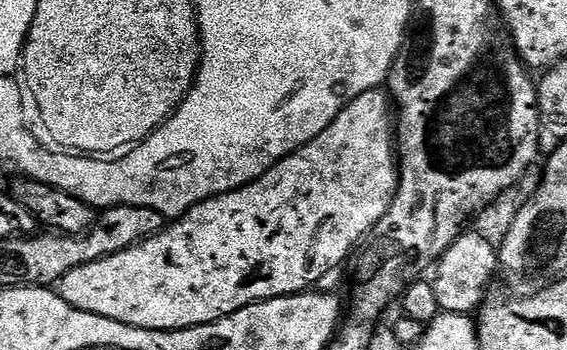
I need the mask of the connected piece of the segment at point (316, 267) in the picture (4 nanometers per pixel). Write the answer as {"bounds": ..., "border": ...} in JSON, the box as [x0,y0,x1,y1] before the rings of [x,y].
{"bounds":[56,89,398,331],"border":[[[379,89],[360,93],[347,107],[339,113],[336,121],[320,133],[308,145],[299,151],[293,151],[284,157],[268,173],[264,173],[256,181],[244,185],[239,191],[229,191],[223,195],[212,195],[209,199],[200,201],[192,209],[188,209],[179,219],[173,220],[167,227],[150,239],[137,243],[134,247],[124,249],[112,257],[104,257],[92,261],[88,265],[80,265],[72,269],[57,284],[56,290],[68,305],[80,309],[84,313],[92,313],[100,317],[108,317],[112,321],[120,321],[129,327],[139,327],[149,331],[183,331],[189,327],[199,327],[205,323],[216,323],[219,319],[228,317],[240,309],[253,303],[262,303],[266,299],[279,299],[285,295],[296,295],[318,285],[318,282],[329,273],[333,267],[338,267],[350,255],[354,246],[361,244],[373,231],[375,225],[382,220],[384,213],[392,205],[394,196],[398,193],[398,165],[396,162],[396,135],[392,130],[392,103],[385,90]]]}

